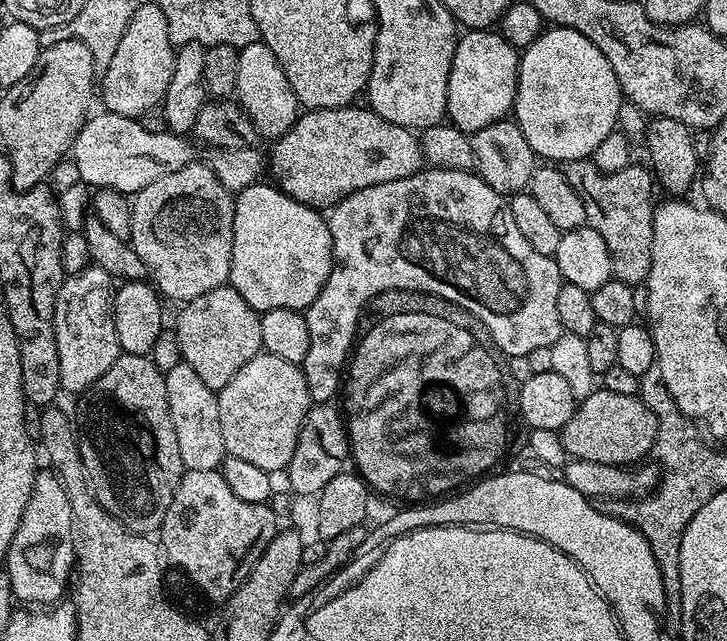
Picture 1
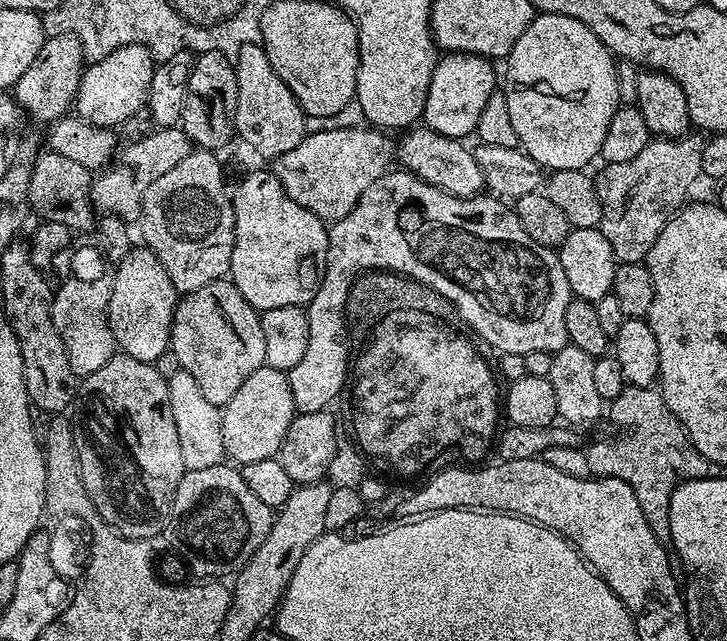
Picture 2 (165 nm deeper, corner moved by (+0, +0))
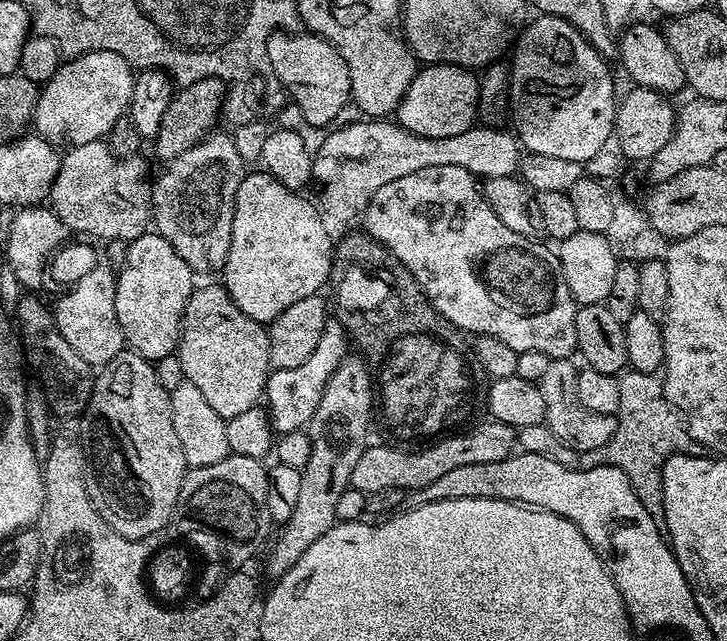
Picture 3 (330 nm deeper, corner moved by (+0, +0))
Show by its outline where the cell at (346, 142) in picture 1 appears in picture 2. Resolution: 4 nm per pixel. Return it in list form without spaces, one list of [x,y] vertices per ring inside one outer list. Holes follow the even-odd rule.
[[[416,126],[405,131],[398,140],[398,164],[405,172],[414,173],[419,180],[455,196],[479,196],[485,191],[481,166],[475,160],[471,147],[463,139],[455,140],[438,134],[426,126]]]

